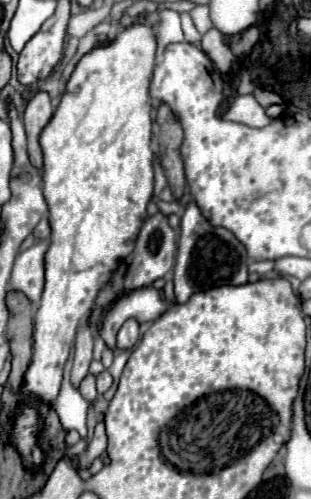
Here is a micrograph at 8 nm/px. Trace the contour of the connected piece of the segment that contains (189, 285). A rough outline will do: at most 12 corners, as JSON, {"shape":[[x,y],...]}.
{"shape":[[192,200],[174,296],[248,282],[246,246]]}

